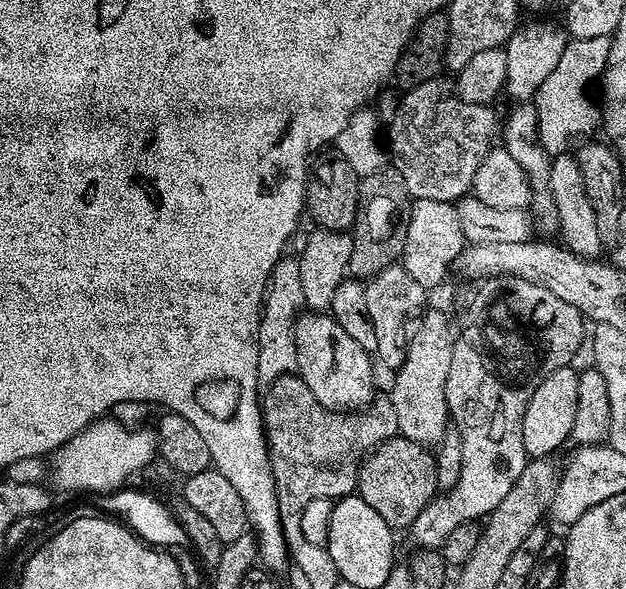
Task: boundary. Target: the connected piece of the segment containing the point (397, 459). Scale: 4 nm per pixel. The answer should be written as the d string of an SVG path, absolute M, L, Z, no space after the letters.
M401 435L394 436L380 444L374 452L363 457L359 465L359 487L357 494L392 530L410 529L411 523L425 510L429 501L437 495L437 478L435 477L435 458L430 447L407 440Z

